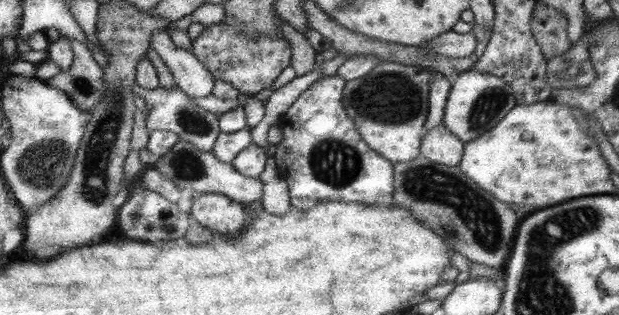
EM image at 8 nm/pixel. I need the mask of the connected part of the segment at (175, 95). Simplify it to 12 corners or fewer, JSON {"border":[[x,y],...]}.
{"border":[[170,88],[132,93],[152,105],[148,132],[163,129],[211,151],[219,132],[216,114]]}

